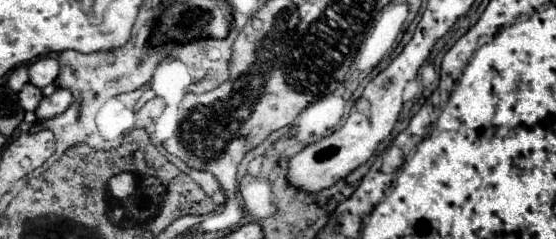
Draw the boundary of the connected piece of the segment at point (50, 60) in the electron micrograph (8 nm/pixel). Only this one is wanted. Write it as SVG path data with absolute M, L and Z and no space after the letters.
M41 57L29 65L29 83L43 89L59 75L59 61L55 57Z

